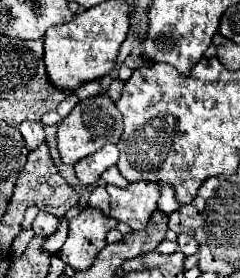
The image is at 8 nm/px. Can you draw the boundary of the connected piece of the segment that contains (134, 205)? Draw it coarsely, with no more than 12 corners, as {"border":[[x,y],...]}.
{"border":[[159,183],[105,187],[111,217],[143,231],[157,209]]}

